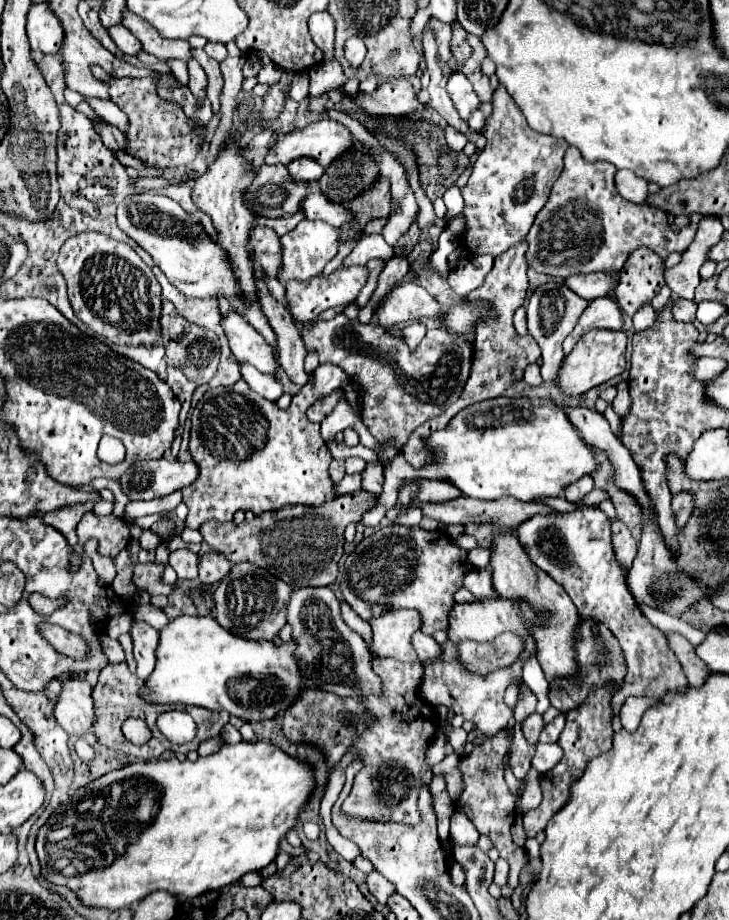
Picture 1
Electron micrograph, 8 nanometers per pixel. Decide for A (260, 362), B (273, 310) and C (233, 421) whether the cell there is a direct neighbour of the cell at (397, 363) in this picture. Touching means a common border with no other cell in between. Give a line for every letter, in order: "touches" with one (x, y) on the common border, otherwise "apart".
A: apart
B: touches (302, 341)
C: touches (339, 367)

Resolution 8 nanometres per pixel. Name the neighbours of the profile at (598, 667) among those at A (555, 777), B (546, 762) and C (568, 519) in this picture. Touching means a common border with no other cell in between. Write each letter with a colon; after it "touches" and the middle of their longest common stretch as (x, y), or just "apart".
A: touches (588, 698)
B: apart
C: touches (622, 652)

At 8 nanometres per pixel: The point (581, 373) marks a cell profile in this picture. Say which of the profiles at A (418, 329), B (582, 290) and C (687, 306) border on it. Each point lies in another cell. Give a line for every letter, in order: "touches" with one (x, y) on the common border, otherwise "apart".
A: apart
B: apart
C: apart

